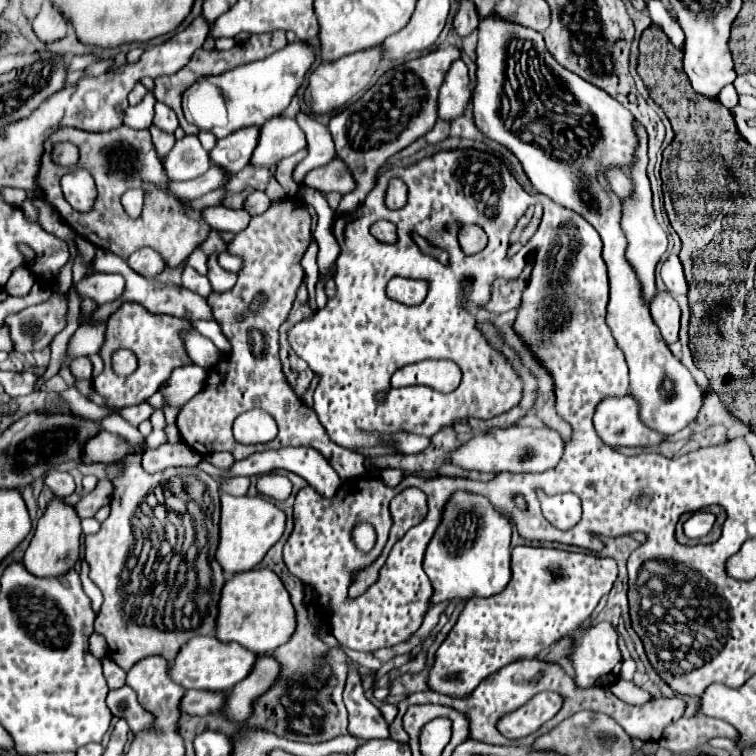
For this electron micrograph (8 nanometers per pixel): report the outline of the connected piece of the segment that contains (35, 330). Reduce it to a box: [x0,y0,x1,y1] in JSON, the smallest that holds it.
[4,294,68,352]

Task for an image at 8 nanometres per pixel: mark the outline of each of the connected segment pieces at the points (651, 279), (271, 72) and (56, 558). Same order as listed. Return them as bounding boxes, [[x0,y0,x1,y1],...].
[[620,120,668,304],[182,42,314,138],[24,496,82,576]]

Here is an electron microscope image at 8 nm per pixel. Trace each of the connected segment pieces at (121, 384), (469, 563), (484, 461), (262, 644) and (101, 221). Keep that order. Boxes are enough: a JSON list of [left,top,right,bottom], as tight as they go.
[[92,304,190,408],[424,492,510,604],[450,426,564,472],[216,568,296,652],[36,124,210,266]]

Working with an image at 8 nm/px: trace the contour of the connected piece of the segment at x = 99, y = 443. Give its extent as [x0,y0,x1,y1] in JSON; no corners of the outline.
[80,430,130,464]

